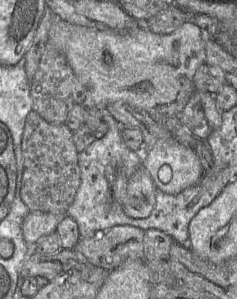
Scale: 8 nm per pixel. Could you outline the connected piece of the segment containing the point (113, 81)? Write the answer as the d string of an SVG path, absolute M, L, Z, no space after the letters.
M55 19L48 41L65 55L77 77L81 88L81 105L103 110L111 103L123 102L136 110L148 112L156 122L179 116L197 91L193 77L197 69L205 64L206 36L192 21L186 21L170 34L155 34L145 25L119 33Z

